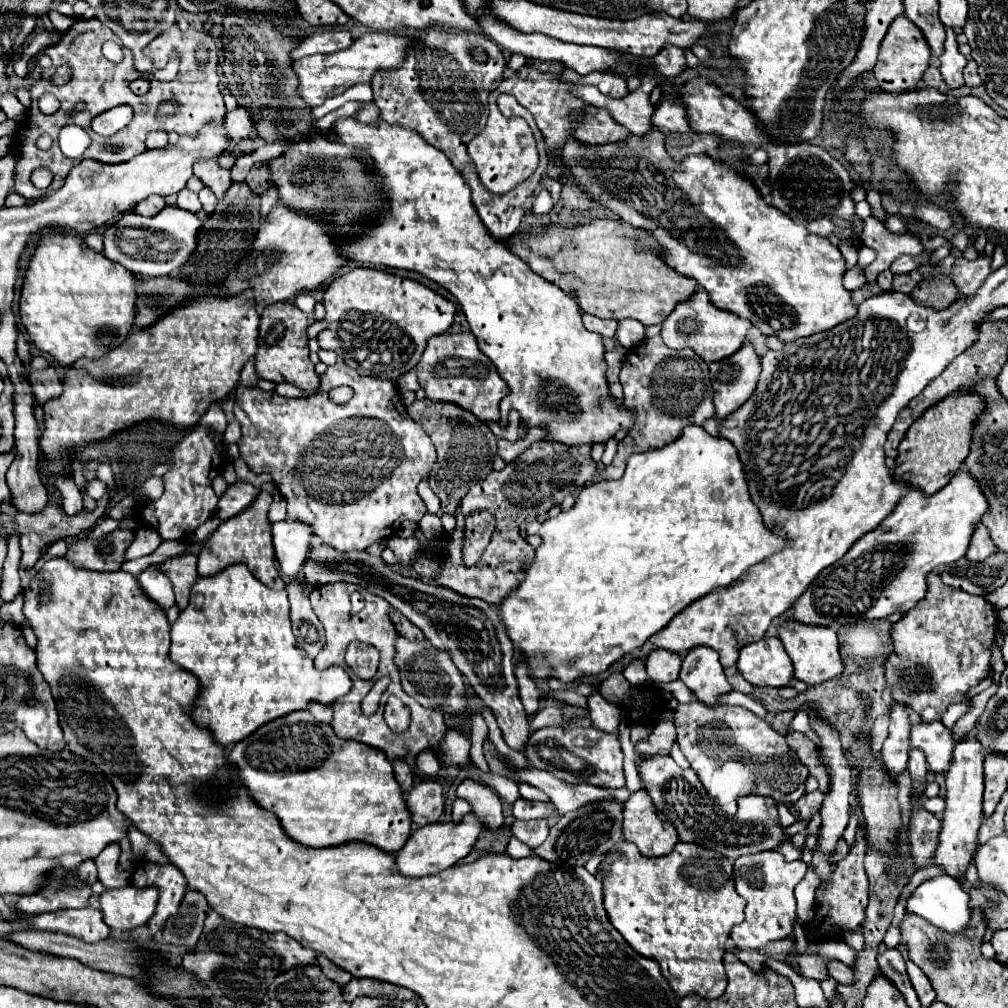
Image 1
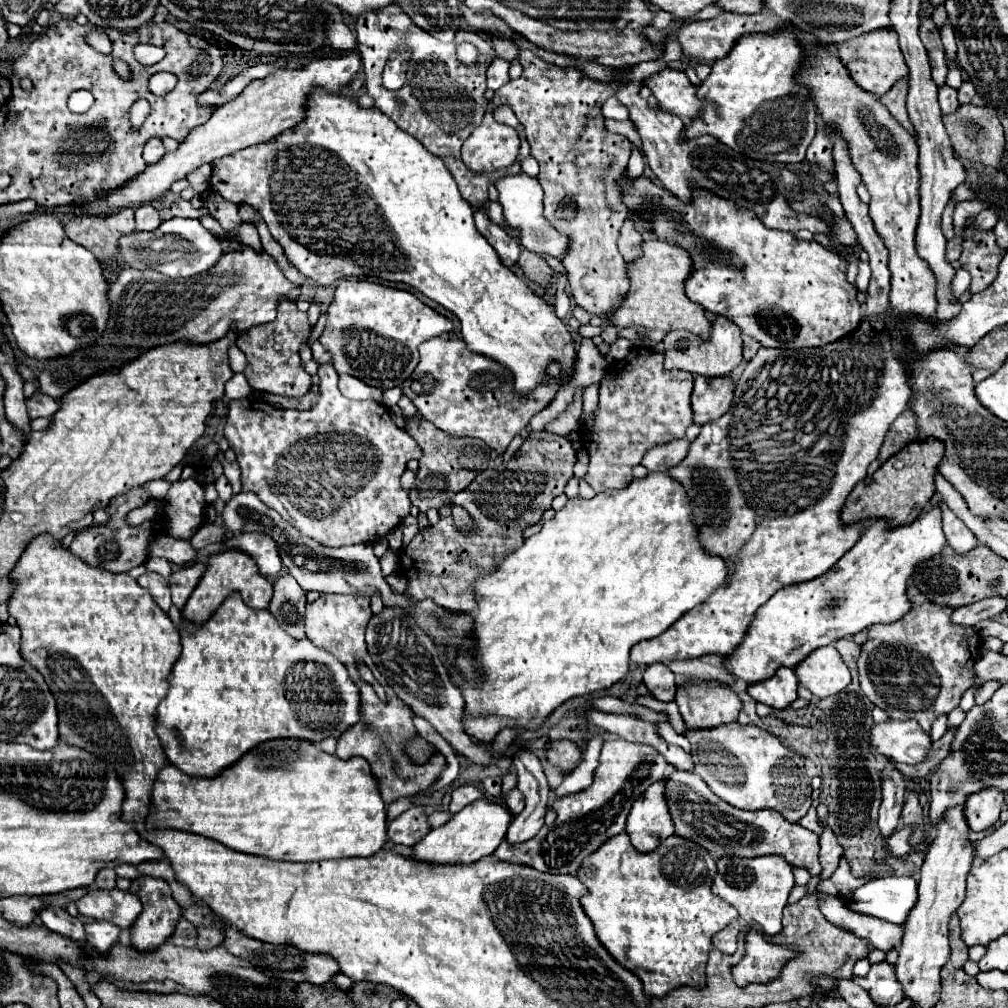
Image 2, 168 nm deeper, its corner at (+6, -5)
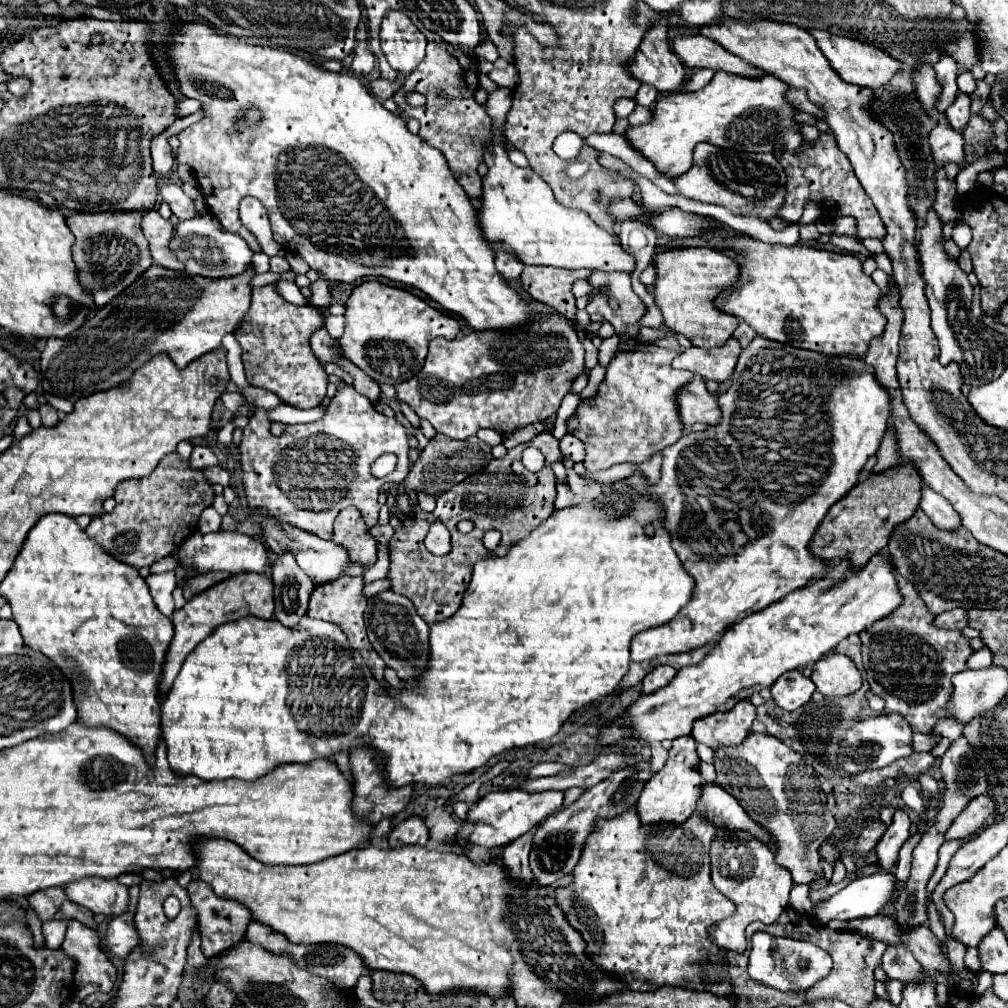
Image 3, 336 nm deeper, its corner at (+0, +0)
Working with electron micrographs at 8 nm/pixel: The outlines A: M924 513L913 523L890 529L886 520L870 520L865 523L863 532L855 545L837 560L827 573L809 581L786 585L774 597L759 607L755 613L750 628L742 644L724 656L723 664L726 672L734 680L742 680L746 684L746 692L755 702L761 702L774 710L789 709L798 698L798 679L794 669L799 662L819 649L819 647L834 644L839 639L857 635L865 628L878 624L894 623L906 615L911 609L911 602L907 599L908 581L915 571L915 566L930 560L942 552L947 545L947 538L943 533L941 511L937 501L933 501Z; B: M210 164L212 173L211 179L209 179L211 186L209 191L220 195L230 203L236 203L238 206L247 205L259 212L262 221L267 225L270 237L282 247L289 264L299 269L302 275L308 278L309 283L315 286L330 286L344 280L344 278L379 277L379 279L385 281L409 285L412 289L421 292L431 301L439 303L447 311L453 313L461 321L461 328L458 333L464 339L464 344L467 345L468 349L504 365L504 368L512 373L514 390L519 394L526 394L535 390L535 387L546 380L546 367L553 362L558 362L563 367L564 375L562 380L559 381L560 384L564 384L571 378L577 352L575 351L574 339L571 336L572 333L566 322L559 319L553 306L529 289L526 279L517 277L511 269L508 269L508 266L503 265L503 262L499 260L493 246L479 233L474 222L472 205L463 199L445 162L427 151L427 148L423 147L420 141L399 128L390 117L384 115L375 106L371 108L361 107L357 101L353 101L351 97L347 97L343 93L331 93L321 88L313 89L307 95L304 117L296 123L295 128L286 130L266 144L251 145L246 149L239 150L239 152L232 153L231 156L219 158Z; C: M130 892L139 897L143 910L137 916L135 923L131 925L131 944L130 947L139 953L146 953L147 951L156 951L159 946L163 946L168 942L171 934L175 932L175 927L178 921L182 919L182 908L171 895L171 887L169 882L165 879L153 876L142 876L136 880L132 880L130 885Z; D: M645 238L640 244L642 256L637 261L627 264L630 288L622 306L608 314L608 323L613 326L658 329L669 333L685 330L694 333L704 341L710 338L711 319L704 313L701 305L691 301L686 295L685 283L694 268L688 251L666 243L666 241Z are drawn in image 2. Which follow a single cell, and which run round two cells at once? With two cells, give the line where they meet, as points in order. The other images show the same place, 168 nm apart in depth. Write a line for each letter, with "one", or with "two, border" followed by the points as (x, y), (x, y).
A: two, border (793, 670), (782, 666), (768, 679), (746, 686)
B: one
C: one
D: one

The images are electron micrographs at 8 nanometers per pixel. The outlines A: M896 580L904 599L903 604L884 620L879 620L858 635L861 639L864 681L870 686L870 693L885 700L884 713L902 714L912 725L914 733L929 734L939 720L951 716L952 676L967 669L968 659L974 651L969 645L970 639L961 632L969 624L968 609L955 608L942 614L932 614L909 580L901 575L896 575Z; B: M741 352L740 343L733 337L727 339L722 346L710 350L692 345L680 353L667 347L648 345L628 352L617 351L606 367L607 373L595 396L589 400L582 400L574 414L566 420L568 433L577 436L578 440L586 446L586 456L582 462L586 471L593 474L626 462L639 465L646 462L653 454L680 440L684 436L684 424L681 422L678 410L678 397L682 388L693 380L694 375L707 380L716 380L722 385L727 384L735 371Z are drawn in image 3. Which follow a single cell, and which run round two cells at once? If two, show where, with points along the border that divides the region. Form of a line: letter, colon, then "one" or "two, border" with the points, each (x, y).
A: two, border (936, 615), (933, 621), (937, 626), (944, 629), (960, 630)
B: two, border (679, 352), (671, 361), (671, 364), (676, 368), (688, 369), (694, 374)

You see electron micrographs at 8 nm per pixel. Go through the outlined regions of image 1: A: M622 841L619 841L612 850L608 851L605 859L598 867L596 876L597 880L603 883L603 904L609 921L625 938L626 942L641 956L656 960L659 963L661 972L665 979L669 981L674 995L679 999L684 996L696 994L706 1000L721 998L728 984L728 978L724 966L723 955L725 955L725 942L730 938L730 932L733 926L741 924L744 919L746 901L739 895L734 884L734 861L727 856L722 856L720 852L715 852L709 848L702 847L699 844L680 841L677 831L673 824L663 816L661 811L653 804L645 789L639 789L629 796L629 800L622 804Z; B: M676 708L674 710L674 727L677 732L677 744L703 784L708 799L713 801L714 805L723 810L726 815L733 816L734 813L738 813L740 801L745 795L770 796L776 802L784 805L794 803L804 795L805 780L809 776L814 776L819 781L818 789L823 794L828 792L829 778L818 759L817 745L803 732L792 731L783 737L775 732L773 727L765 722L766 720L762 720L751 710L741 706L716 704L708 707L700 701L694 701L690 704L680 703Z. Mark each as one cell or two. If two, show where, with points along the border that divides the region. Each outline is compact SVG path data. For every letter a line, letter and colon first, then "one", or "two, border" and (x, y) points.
A: two, border (623, 840), (631, 842), (644, 855), (648, 856), (665, 855), (680, 841)
B: two, border (784, 736), (788, 747), (809, 775)

